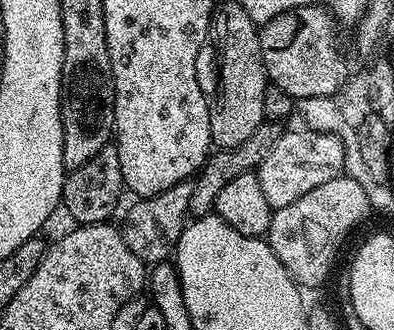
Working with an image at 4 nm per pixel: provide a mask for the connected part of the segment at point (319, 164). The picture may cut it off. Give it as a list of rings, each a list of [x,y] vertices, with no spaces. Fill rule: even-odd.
[[[308,130],[301,132],[282,131],[279,142],[263,158],[263,162],[255,171],[259,178],[259,186],[263,186],[263,194],[272,208],[296,204],[303,194],[313,192],[315,186],[323,186],[323,182],[331,182],[331,178],[344,173],[344,142],[331,133],[317,133]]]

